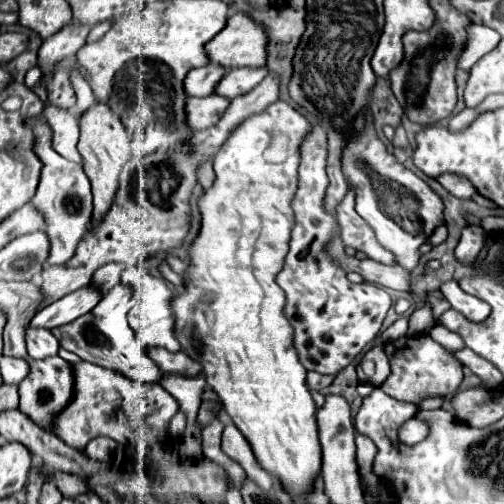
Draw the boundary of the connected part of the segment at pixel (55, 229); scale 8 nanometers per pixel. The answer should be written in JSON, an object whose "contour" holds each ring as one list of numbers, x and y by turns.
{"contour":[[33,116,27,120,27,126,33,130,33,136,35,136,33,148,43,164,41,180,39,180,35,196,31,198,31,204,35,204,35,208,39,208,39,212,43,212,43,220,47,220,45,232,47,232,47,238,51,240,49,264,63,264,73,256,75,246,77,246,79,238,83,236,83,232,87,232,87,220,91,220,91,212,93,212,91,184,87,180,87,174,83,172,81,164,69,162,53,150,51,128,45,118]]}

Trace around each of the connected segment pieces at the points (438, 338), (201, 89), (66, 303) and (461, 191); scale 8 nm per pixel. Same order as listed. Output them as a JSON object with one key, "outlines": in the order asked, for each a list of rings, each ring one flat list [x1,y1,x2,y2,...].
{"outlines":[[[435,324,435,328,431,330,431,336,433,336,435,342,439,342,443,348,447,348,447,350,451,350,451,352,455,352,455,350,459,350,459,348,465,346,459,336,455,336,451,330,443,328,441,324]],[[209,62,201,68,195,68,191,70,185,80,183,80,183,86,185,86,186,104,187,98,203,98,203,96,211,96,213,90,215,90,215,84,223,78,225,74,225,68,215,64,215,62]],[[83,286,83,288,63,296,61,300,55,300,53,304,45,306,43,310,39,310,29,326,53,330,55,326,69,324,71,320,91,312,99,300,101,300,101,294,95,288]],[[443,174,443,176,437,178,437,182,439,182,439,184,441,184,449,194,453,194,453,196,457,196,457,198,461,198,461,200,471,198,471,196,475,194,473,184,471,184,467,178,463,178,463,176]]]}

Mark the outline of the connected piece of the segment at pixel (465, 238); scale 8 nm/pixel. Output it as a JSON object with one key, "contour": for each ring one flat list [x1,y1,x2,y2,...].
{"contour":[[467,226,455,248,455,258,461,264,471,264,485,244,485,232,481,226]]}

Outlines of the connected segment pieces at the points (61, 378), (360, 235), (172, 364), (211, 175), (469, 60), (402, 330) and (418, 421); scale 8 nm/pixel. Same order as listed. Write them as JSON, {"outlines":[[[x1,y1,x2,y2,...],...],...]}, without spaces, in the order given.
{"outlines":[[[45,358,45,360,31,360,31,372,27,374,27,378,19,384,19,396,21,396,21,406,19,410,23,414,27,414,35,424,47,428,53,420,53,416,57,412,61,412,73,394,73,374,71,374,71,366,59,358]],[[351,190,343,198,343,202,337,206,337,216,341,224,341,238,345,246,351,246,355,250,363,250,367,258,373,258,381,264,395,264,395,256,375,240,373,230,361,220,361,216,353,208,353,198]],[[149,348,149,356,151,360,155,360,155,364,159,366,161,372,181,372,181,374,197,374,201,372,199,364,195,364,195,360,191,360,185,352,167,352,163,348]],[[203,164,199,168,199,182,203,184,203,188,211,188,211,184,215,182,215,172,211,164]],[[469,24,467,26,467,38,465,38,465,48,463,48,463,54,459,56,457,60,457,66,461,70,469,70,481,56,485,56,491,46,495,46,497,42,501,40,501,36,483,26,483,24]],[[399,318,397,322,393,322,383,334,381,334,381,340,387,342,387,340,397,340,399,336,405,336,407,334,407,318]],[[415,416,415,418,407,420,407,422,401,426,399,438,401,438,401,442,405,442,405,444,417,444,417,442,421,442,421,440,427,438,427,432,429,432,427,420]]]}

